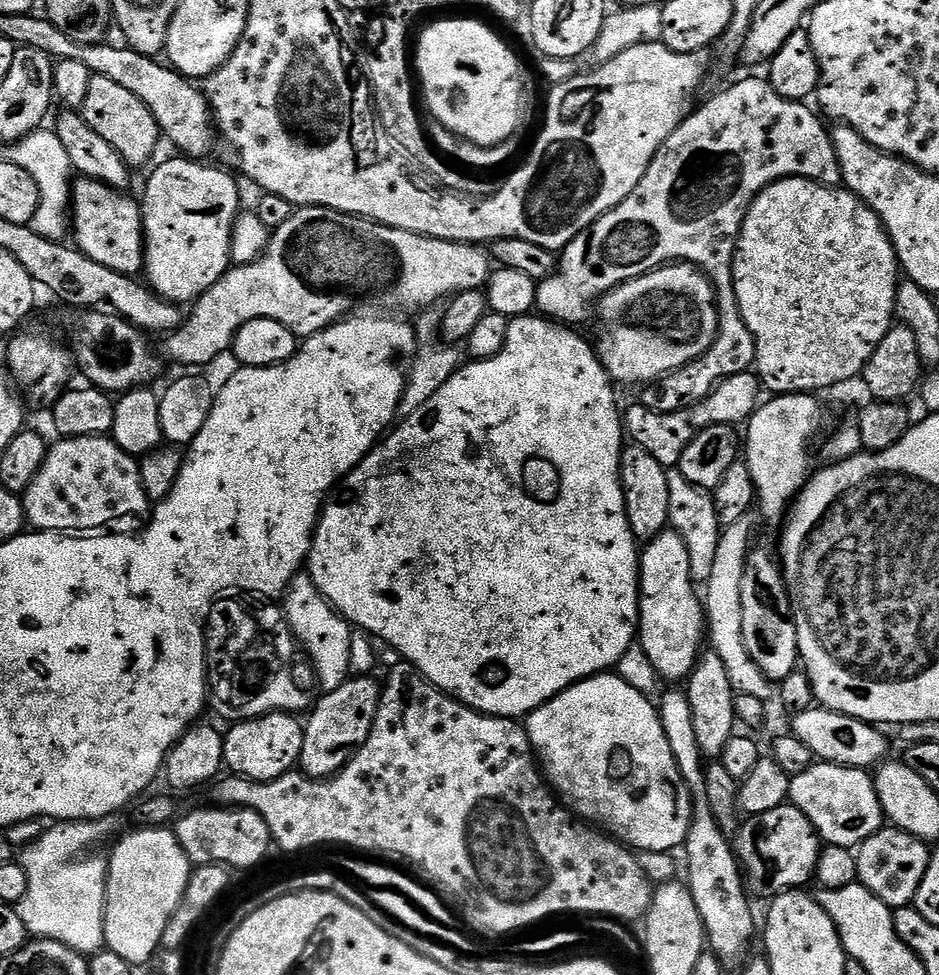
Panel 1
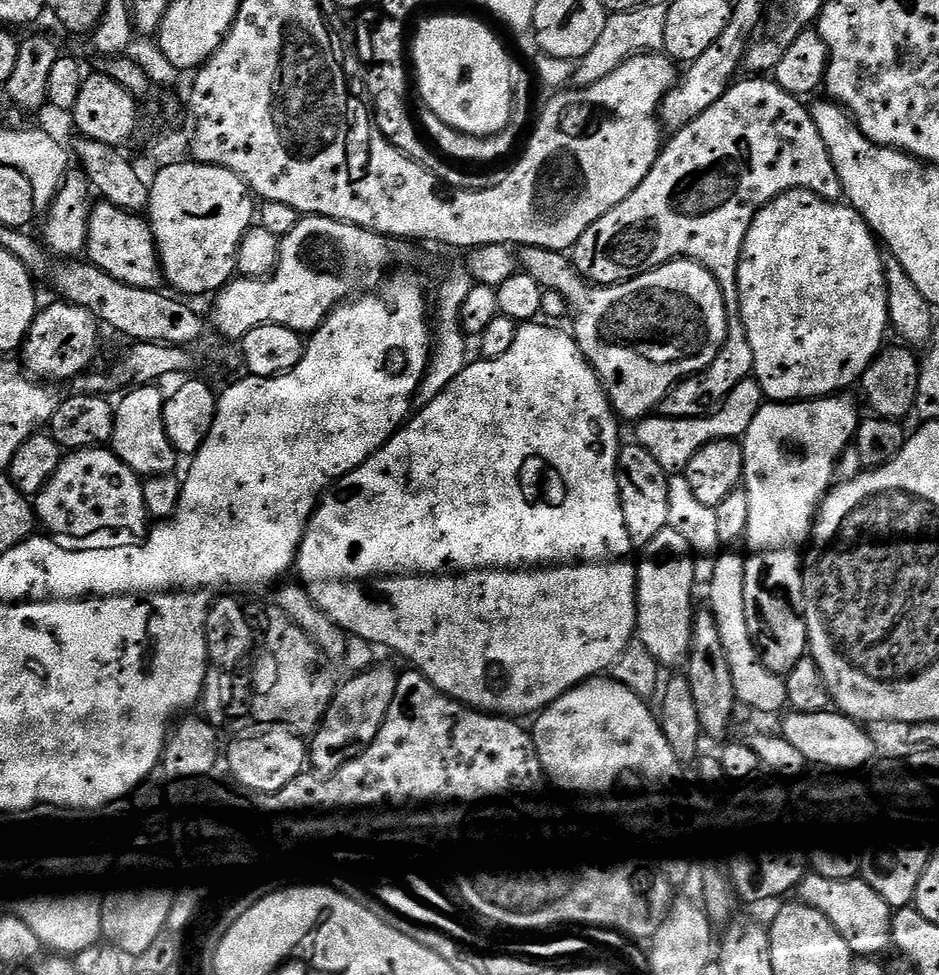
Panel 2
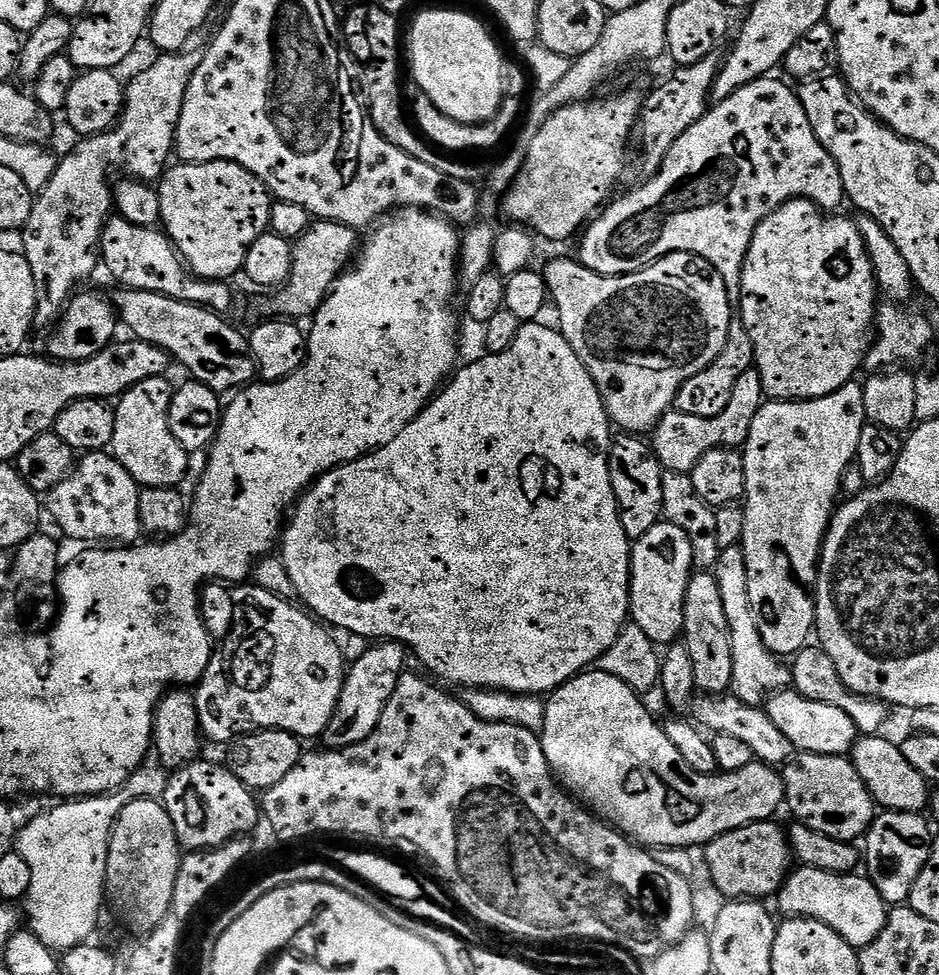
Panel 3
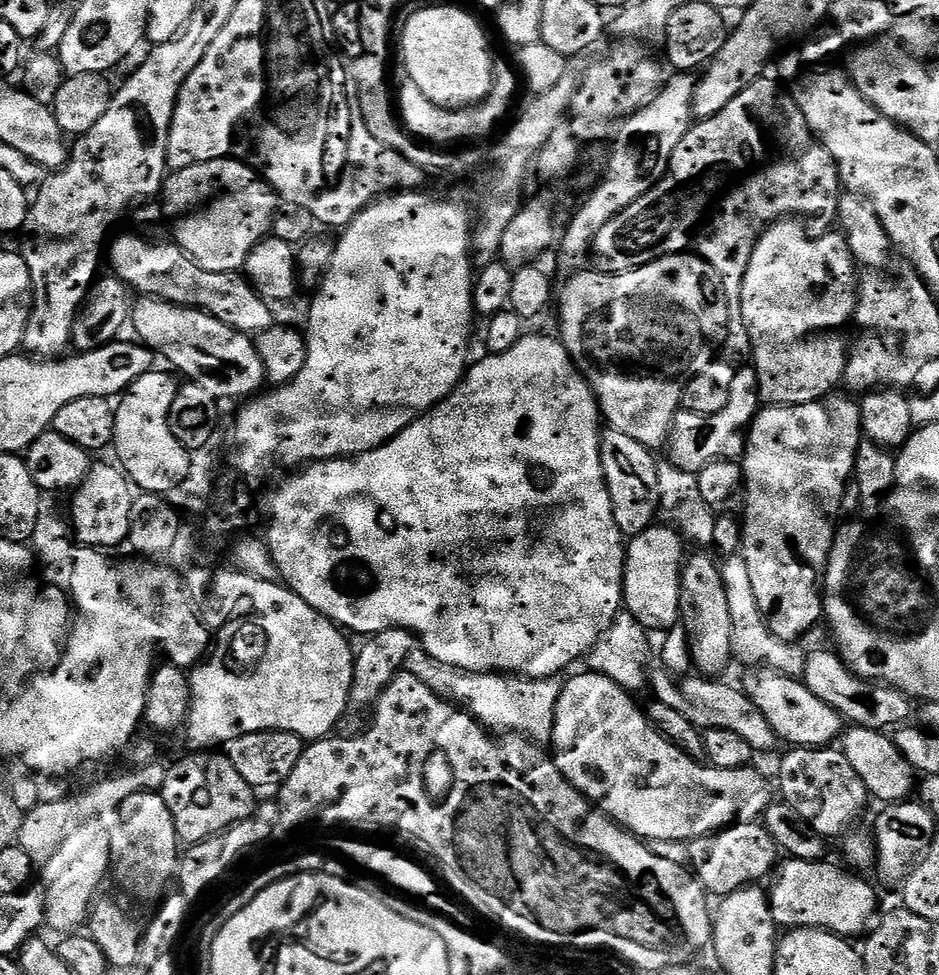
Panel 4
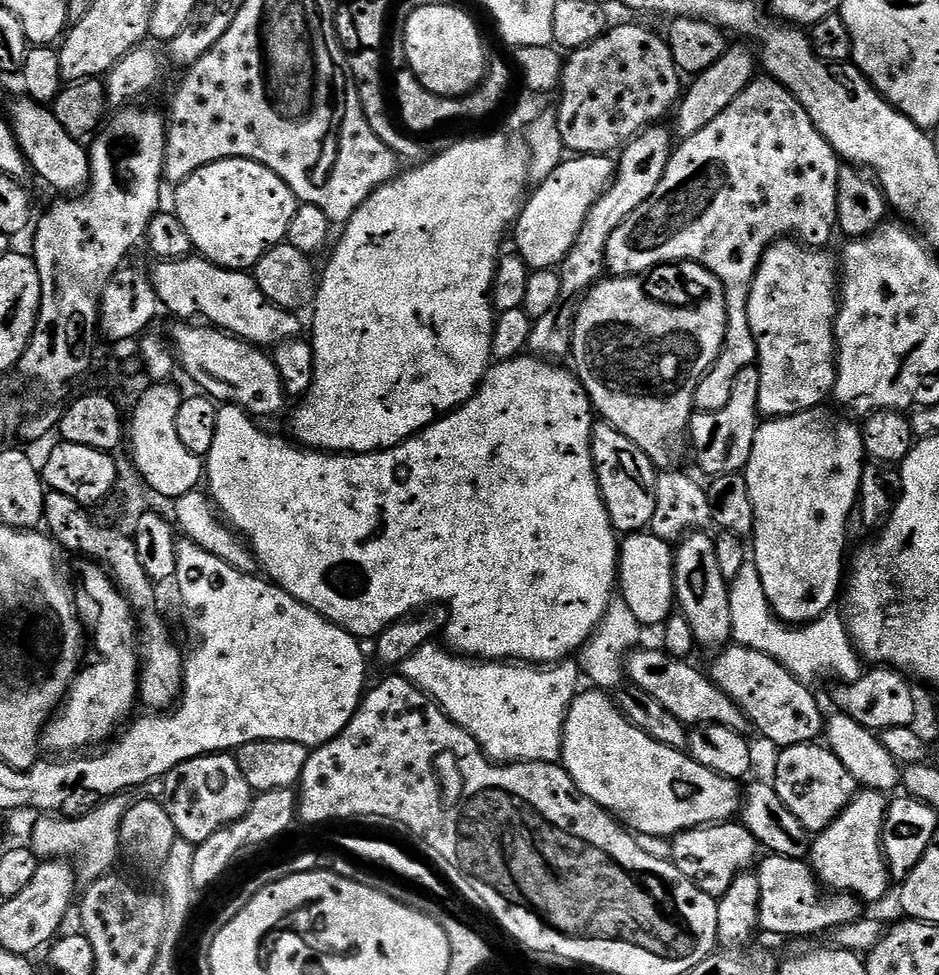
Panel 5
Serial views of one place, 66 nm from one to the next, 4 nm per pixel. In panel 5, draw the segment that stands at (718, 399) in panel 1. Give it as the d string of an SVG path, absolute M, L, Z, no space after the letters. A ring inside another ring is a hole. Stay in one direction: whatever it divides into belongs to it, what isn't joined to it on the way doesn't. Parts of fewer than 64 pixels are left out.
M753 366L738 374L730 406L717 412L696 412L688 424L687 435L690 437L690 448L696 452L696 464L708 478L721 476L723 472L743 473L754 446L754 434L758 427L758 382L760 369Z

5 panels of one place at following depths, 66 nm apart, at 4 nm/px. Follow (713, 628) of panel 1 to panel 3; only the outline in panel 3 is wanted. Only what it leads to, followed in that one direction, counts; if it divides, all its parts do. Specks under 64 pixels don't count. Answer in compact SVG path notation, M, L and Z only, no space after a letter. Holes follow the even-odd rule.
M743 547L723 549L717 558L714 575L718 590L722 592L722 607L726 610L726 622L729 626L730 650L734 654L731 695L737 696L747 704L763 705L772 693L783 692L791 685L792 669L781 657L766 650L758 634L758 626L754 626L754 614L748 601Z

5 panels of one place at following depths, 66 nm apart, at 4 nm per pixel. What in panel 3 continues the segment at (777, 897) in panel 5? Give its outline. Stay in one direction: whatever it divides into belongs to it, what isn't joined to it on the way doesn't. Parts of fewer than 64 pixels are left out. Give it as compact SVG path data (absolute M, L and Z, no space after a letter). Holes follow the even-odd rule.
M803 866L793 867L789 871L788 877L784 879L784 885L778 893L779 900L780 908L784 911L785 917L808 916L811 920L822 922L826 926L830 926L830 930L837 932L845 942L857 950L865 948L867 944L878 938L878 934L882 934L890 911L889 905L884 903L882 894L878 894L878 890L874 890L867 875L850 872L834 874L830 870L818 870Z

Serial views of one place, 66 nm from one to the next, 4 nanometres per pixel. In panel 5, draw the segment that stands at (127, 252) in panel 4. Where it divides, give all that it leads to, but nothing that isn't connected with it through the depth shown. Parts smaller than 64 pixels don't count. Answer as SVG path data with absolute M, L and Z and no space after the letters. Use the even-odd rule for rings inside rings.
M193 254L182 260L161 260L155 266L157 268L154 270L151 269L150 275L152 277L152 285L158 294L160 303L165 309L167 309L167 311L169 308L169 310L176 315L176 318L179 318L181 321L192 322L197 318L203 318L209 325L211 325L211 327L220 328L222 331L229 332L230 335L236 336L239 340L245 340L246 343L255 344L257 346L275 346L281 344L284 340L297 339L297 337L301 335L300 320L296 317L299 315L297 315L295 311L286 308L279 308L274 302L270 302L270 298L266 298L266 294L262 294L262 290L258 286L255 275L249 274L247 271L237 270L235 268L220 268L217 264L212 263L211 260L205 260L204 257L199 254Z

